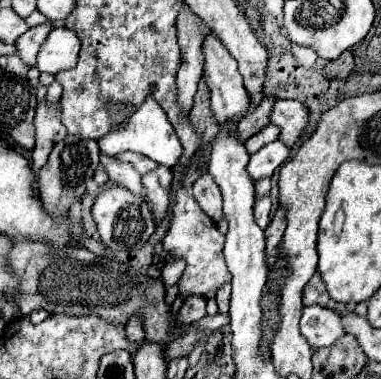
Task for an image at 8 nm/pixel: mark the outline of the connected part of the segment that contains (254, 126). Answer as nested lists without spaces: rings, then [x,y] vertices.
[[[265,97],[265,99],[259,103],[257,109],[253,109],[251,113],[247,113],[247,115],[237,123],[235,131],[237,131],[237,137],[239,137],[241,141],[247,141],[251,135],[259,133],[263,127],[269,125],[267,119],[269,119],[269,109],[271,109],[273,101],[275,101],[275,99]]]

